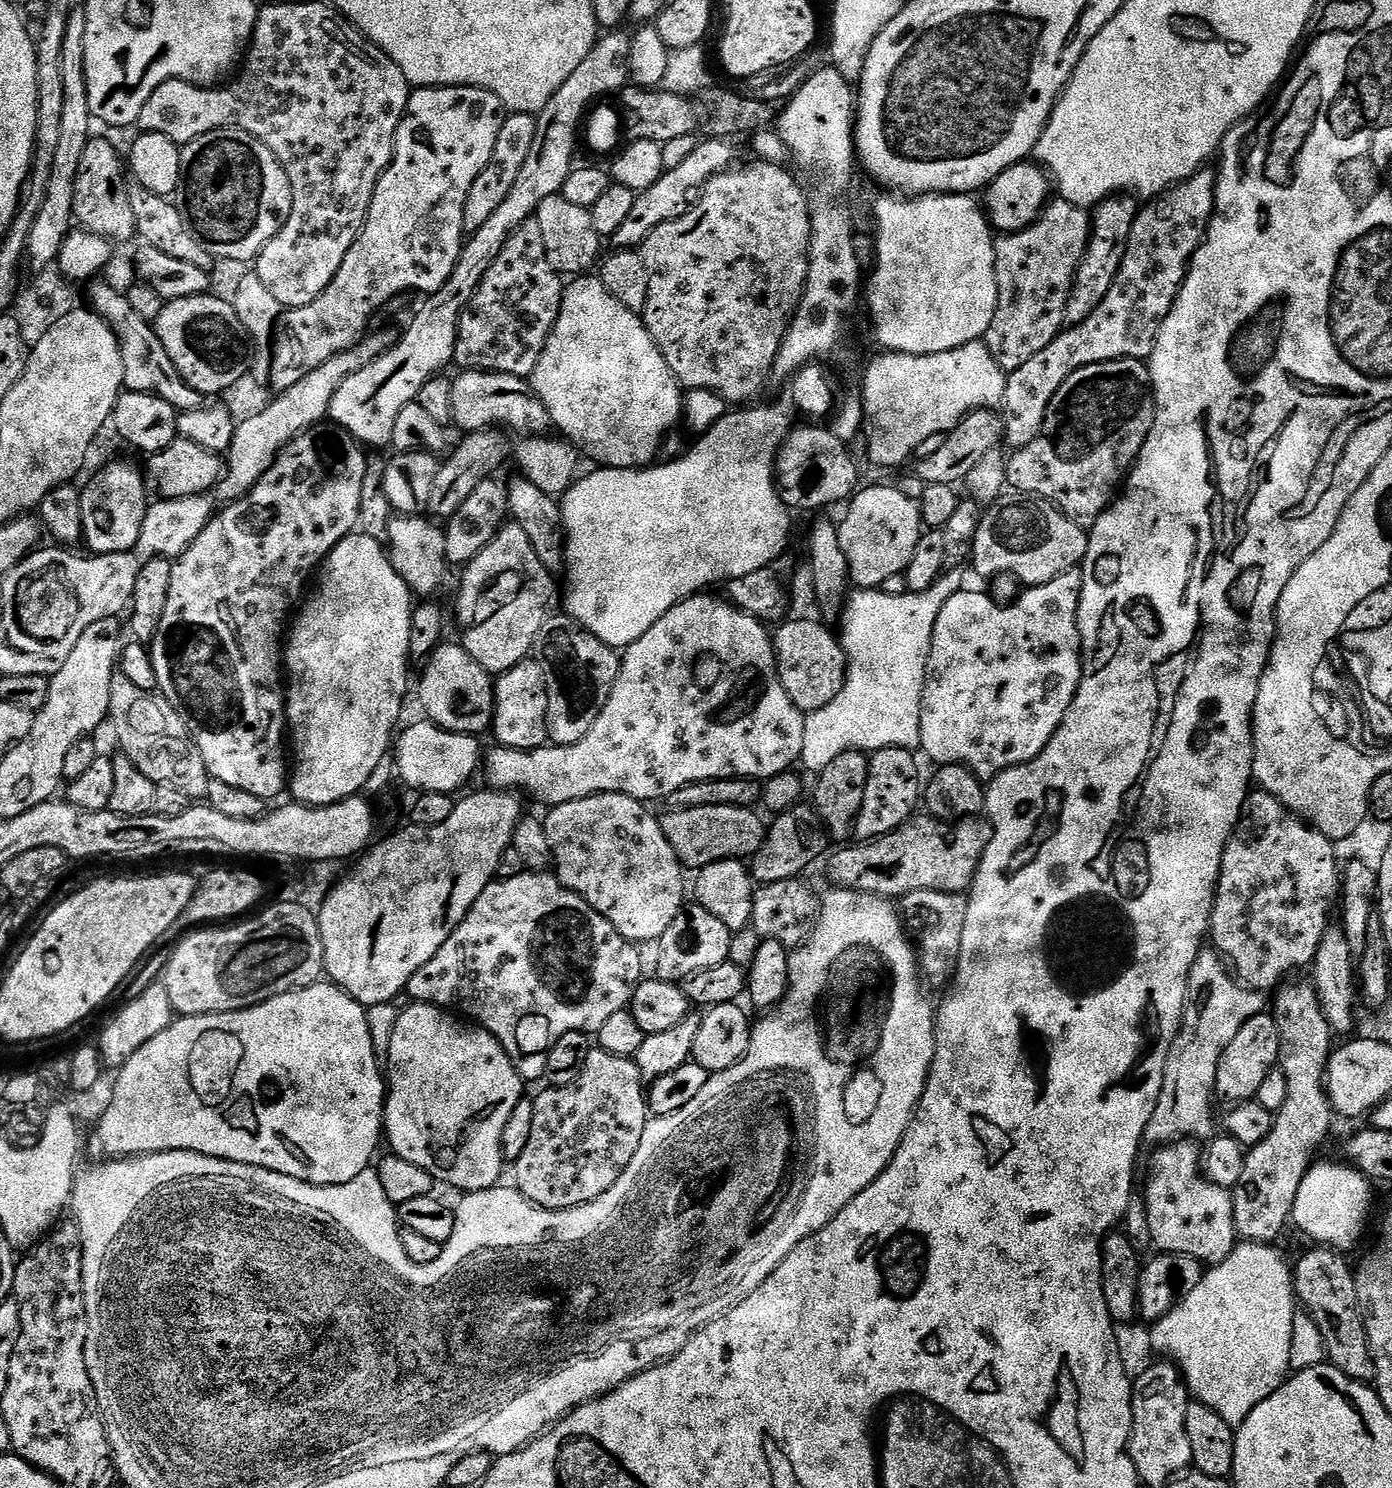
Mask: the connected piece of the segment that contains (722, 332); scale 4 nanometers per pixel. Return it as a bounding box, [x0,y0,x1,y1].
[642,163,812,406]

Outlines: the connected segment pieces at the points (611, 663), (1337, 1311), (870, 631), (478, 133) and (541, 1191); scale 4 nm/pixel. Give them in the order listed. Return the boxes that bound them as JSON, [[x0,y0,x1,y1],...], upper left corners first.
[[534,614,620,745],[1294,1246,1376,1382],[802,568,965,769],[268,88,506,393],[514,1046,650,1210]]

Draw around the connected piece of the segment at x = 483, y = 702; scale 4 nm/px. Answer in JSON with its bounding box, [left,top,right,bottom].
[420,643,496,733]

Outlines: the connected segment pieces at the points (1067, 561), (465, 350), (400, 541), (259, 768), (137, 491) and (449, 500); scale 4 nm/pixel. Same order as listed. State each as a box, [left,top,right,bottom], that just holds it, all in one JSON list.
[[970,494,1088,585],[454,218,565,377],[386,514,450,597],[150,426,370,802],[80,460,150,556],[427,429,514,520]]

